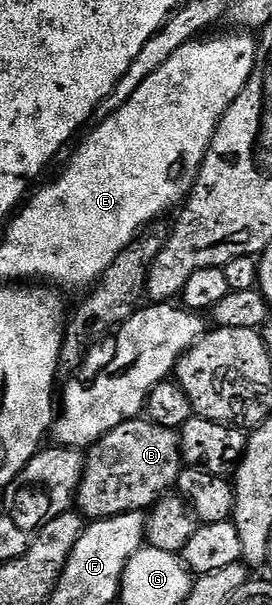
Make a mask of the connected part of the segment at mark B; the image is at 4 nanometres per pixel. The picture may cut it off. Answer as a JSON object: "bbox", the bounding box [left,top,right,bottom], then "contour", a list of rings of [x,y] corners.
{"bbox":[75,419,183,521],"contour":[[[138,419],[136,421],[128,421],[123,423],[119,427],[115,427],[107,435],[103,435],[101,440],[96,445],[92,446],[88,450],[87,458],[85,460],[85,474],[81,476],[81,486],[77,488],[77,496],[75,498],[76,508],[79,510],[82,517],[89,521],[102,521],[108,517],[114,517],[115,515],[123,515],[124,513],[140,513],[148,510],[150,507],[157,504],[162,497],[166,496],[176,486],[177,476],[181,474],[183,468],[183,462],[181,459],[181,438],[178,430],[168,429],[167,427],[159,427],[153,421],[148,419]]]}

